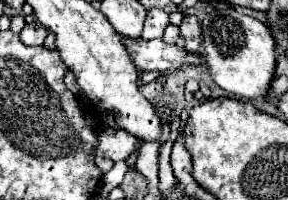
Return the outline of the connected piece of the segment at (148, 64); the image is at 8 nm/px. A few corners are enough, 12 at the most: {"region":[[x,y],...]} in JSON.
{"region":[[124,40],[142,72],[198,66],[200,54],[164,40]]}

